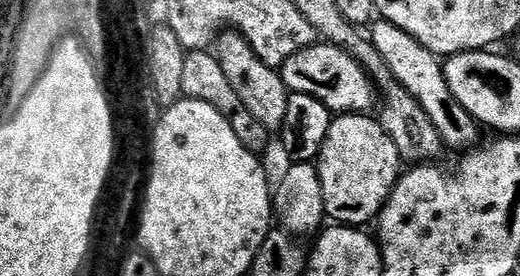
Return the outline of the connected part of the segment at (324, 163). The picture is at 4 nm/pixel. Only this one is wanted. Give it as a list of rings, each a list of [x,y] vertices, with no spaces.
[[[342,113],[329,124],[327,140],[315,159],[326,215],[334,223],[354,228],[364,227],[378,217],[403,173],[403,159],[392,136],[368,113]]]

